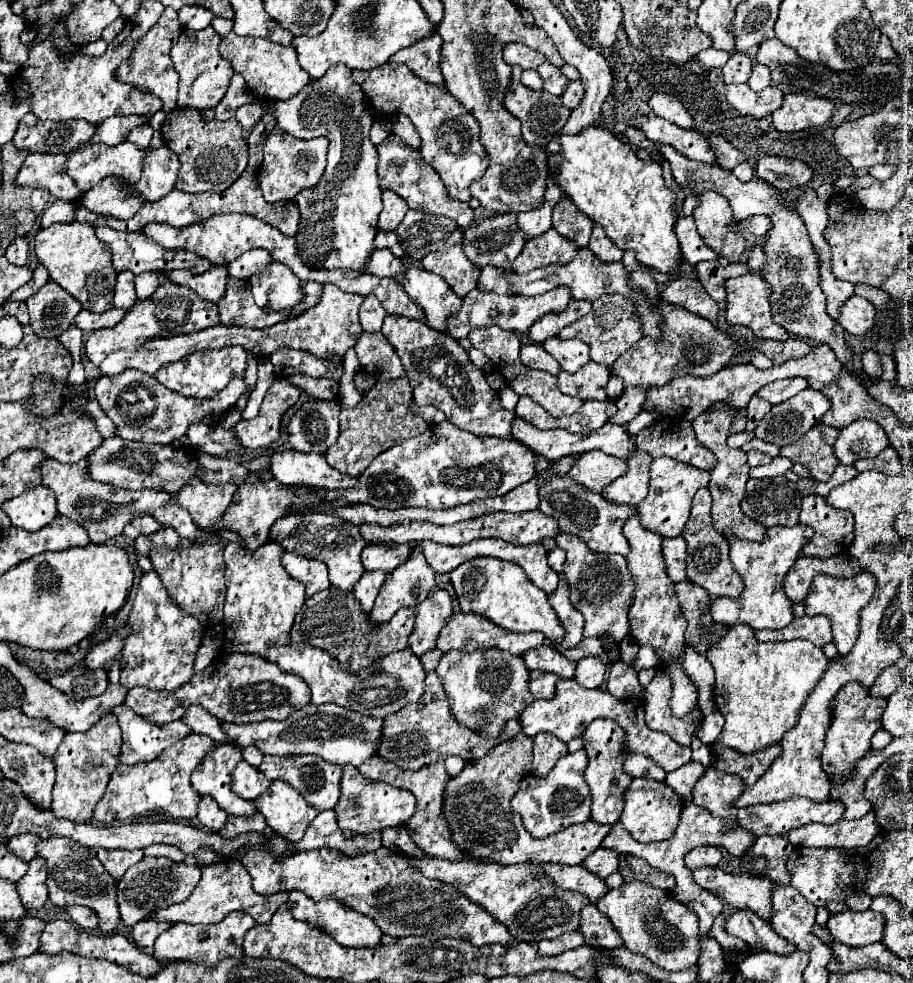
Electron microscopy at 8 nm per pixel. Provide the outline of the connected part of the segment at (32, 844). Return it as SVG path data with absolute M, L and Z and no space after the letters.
M16 835L12 839L8 839L6 847L10 853L14 853L16 857L20 857L22 861L32 861L36 857L36 843L40 837L36 835Z

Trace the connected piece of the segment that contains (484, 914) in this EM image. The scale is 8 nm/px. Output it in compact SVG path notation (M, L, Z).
M380 847L374 853L364 853L356 857L344 857L338 851L314 849L298 851L284 857L282 865L270 853L248 851L242 861L252 878L252 887L260 895L272 895L278 891L300 889L314 901L322 897L336 897L346 903L350 909L368 915L390 937L452 937L464 939L472 945L510 945L514 937L498 925L498 921L474 901L468 901L454 885L444 885L442 881L432 881L424 877L418 869L412 869L408 855L402 851Z

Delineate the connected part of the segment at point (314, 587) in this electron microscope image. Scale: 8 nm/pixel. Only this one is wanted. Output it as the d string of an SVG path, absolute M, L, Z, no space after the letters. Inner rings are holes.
M284 551L280 555L280 561L282 561L282 565L284 565L288 575L292 575L300 583L304 583L306 597L312 597L316 591L330 587L328 569L326 569L324 563L300 557L300 555L290 553L290 551Z

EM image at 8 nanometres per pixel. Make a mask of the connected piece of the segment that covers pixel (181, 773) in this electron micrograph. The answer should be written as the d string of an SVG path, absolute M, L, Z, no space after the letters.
M190 733L188 737L184 737L184 741L178 741L176 745L164 749L164 753L156 757L156 761L146 761L140 765L118 765L108 781L104 797L98 801L94 809L94 819L102 823L112 823L116 819L122 821L128 817L144 815L146 811L164 811L174 819L188 823L194 821L200 795L192 789L190 775L196 769L196 765L200 765L200 761L204 761L204 757L212 753L214 745L216 741L212 741L210 737Z

